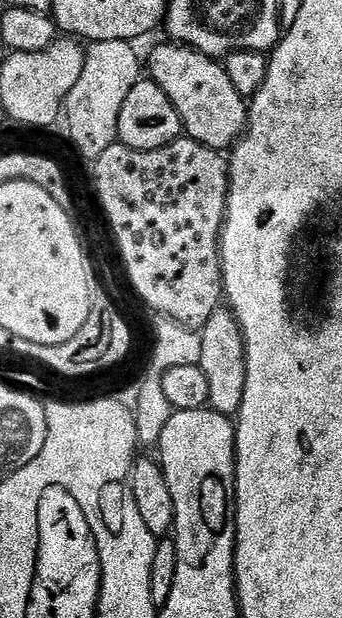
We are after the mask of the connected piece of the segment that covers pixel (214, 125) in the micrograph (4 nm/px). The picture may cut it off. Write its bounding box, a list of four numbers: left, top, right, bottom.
[148,44,248,151]

